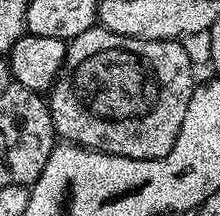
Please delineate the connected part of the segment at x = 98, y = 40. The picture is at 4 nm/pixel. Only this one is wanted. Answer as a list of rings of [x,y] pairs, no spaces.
[[[97,24],[67,43],[64,68],[47,99],[56,133],[65,143],[101,150],[103,154],[138,160],[164,158],[174,148],[174,140],[178,140],[182,120],[186,120],[186,104],[190,104],[190,96],[198,85],[197,79],[192,79],[192,58],[180,40],[125,38],[116,44],[120,46],[108,46],[108,42],[116,41],[114,32]]]

